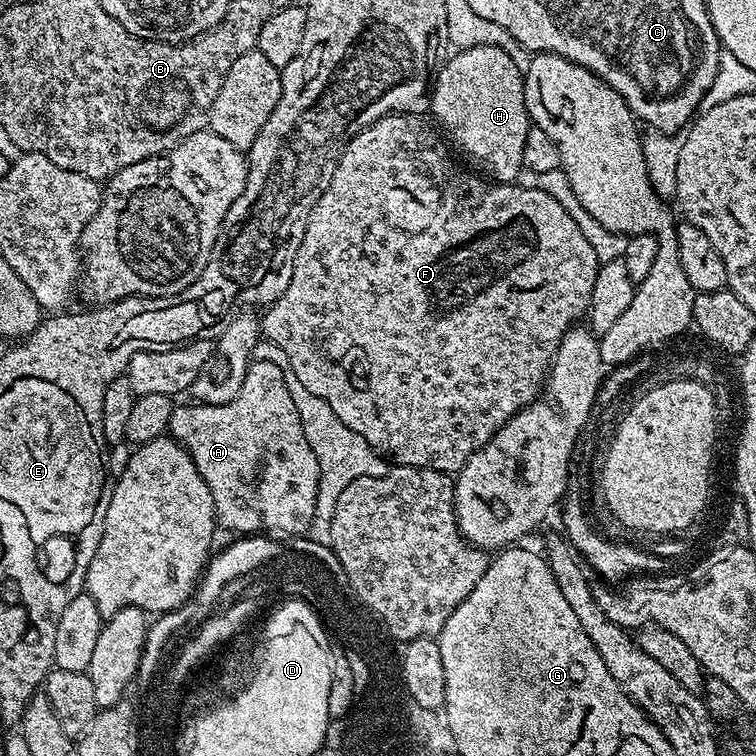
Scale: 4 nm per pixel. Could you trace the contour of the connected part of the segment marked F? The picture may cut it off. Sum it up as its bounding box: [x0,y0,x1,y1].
[260,112,601,474]

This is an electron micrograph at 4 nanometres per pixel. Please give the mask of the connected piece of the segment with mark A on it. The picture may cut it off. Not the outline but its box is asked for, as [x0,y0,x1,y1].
[168,360,320,538]

